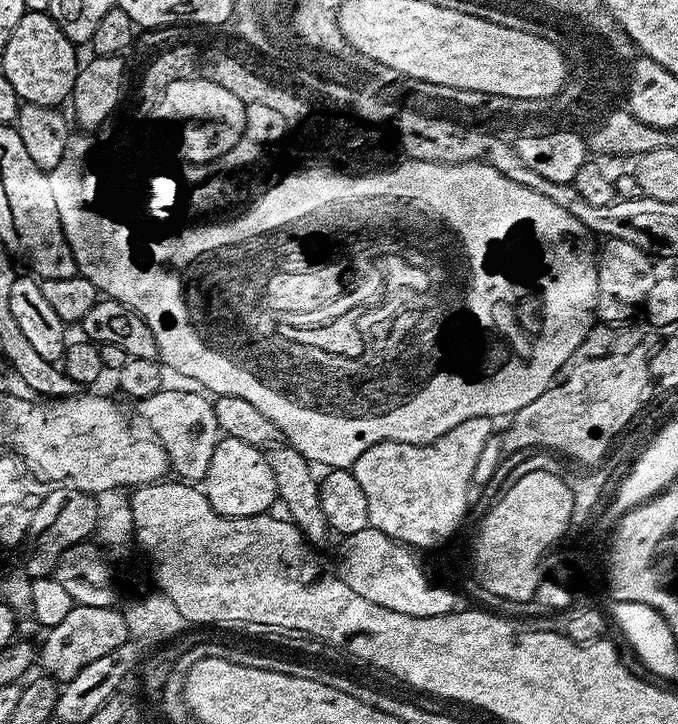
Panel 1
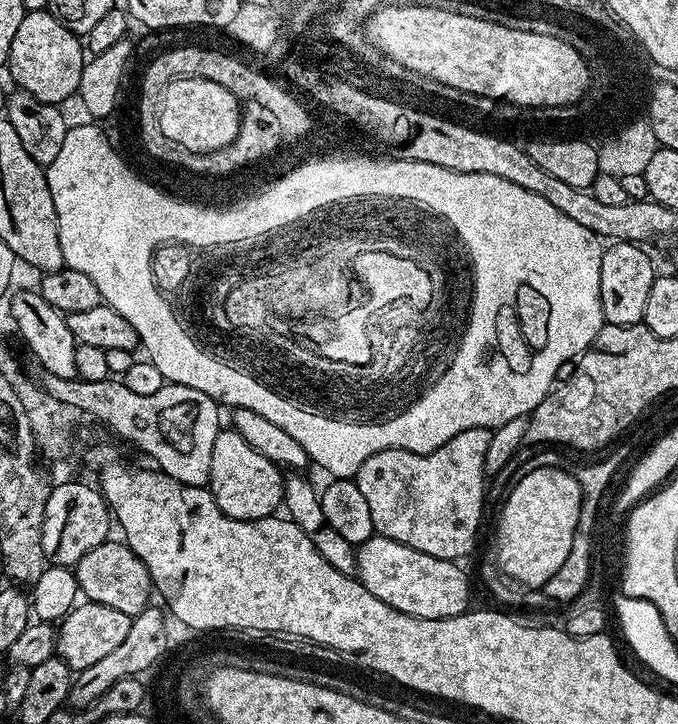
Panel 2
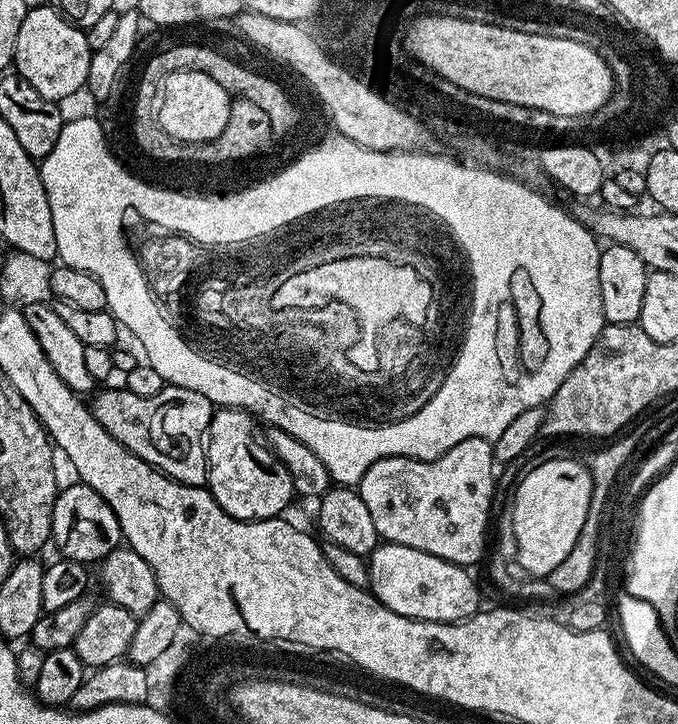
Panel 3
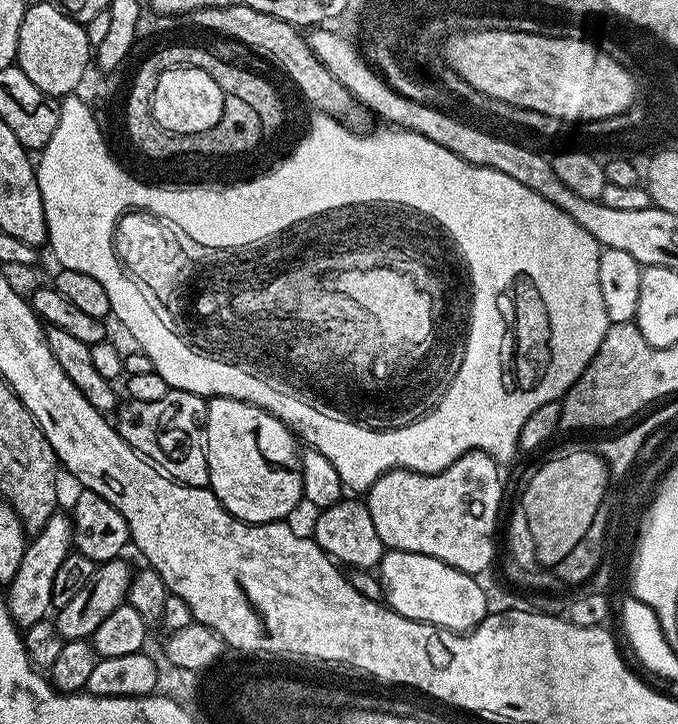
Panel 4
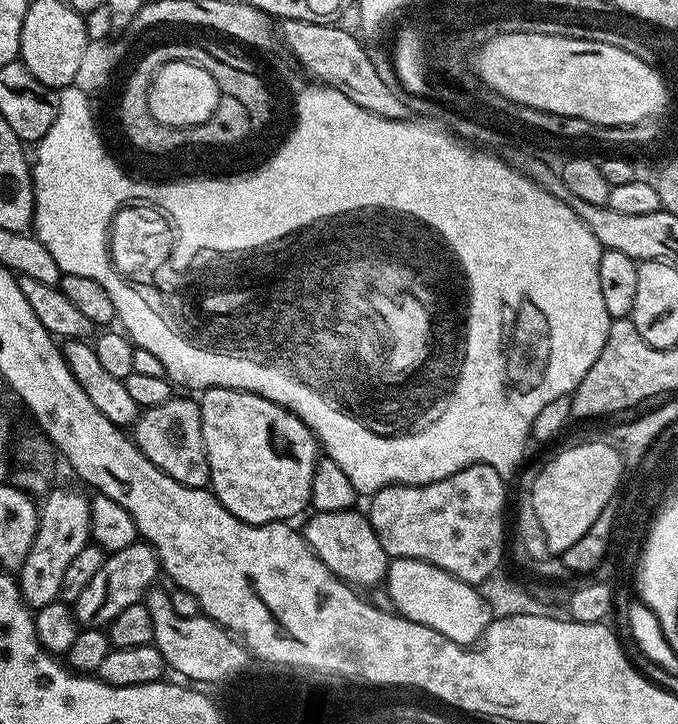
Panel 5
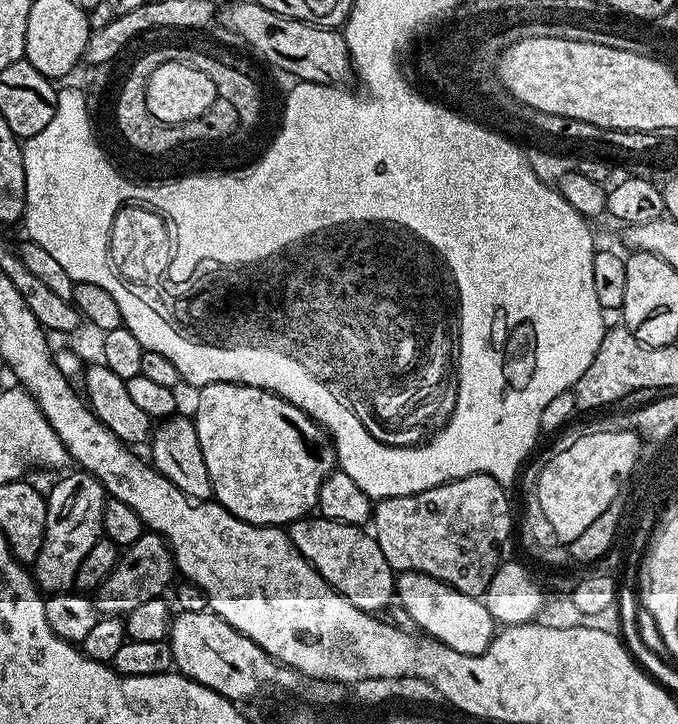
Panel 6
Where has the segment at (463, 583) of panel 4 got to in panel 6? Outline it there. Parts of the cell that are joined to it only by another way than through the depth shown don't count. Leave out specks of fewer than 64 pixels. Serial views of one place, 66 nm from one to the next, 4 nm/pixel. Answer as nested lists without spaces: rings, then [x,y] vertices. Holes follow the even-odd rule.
[[[421,572],[399,573],[394,596],[417,622],[423,635],[434,637],[438,642],[450,646],[450,650],[458,650],[458,654],[482,654],[490,646],[498,628],[483,599],[462,594],[438,578],[430,578]]]

